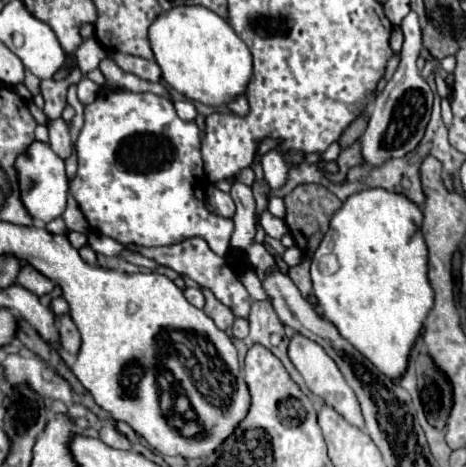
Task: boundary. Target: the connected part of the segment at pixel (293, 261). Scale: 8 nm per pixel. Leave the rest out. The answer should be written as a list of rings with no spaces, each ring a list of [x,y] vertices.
[[[289,247],[285,253],[283,253],[283,261],[289,265],[289,267],[295,267],[303,261],[303,253],[299,247]]]

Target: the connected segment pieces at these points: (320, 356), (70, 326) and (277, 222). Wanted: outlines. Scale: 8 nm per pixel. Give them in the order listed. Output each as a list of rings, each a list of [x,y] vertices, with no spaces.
[[[295,333],[289,341],[289,359],[295,365],[295,369],[303,375],[307,389],[321,397],[327,405],[331,405],[339,415],[343,415],[351,425],[363,429],[363,417],[361,417],[361,409],[359,409],[359,401],[353,393],[353,389],[347,385],[347,381],[343,379],[341,371],[337,369],[335,361],[325,353],[325,349],[321,349],[321,345],[317,345],[315,341],[309,341],[305,335]]]
[[[69,313],[61,315],[57,319],[57,327],[59,327],[59,335],[61,335],[61,345],[65,349],[65,353],[69,355],[77,355],[79,353],[79,347],[81,347],[81,337],[79,337],[79,331],[71,319]]]
[[[269,211],[261,213],[259,223],[261,223],[261,225],[263,225],[263,229],[267,231],[267,235],[269,235],[269,237],[273,237],[273,239],[281,239],[283,235],[287,235],[287,233],[289,233],[289,229],[287,229],[285,221],[283,221],[283,219],[279,219],[279,217],[273,217]]]

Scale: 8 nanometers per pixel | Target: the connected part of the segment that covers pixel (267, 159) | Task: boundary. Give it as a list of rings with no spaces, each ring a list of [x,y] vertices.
[[[275,149],[269,151],[267,155],[263,155],[261,165],[263,165],[263,171],[265,171],[265,181],[269,183],[271,189],[281,189],[287,183],[289,165],[281,157],[281,153],[277,153]]]

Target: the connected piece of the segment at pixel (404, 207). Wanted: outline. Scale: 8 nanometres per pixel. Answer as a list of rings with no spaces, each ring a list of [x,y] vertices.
[[[363,189],[359,193],[353,193],[343,205],[341,209],[333,215],[329,231],[325,233],[323,241],[319,243],[313,259],[311,259],[311,279],[313,279],[313,293],[317,297],[317,303],[321,307],[321,313],[327,321],[331,321],[339,333],[359,351],[363,353],[381,373],[385,373],[389,379],[399,379],[405,373],[407,367],[407,359],[411,353],[411,347],[423,327],[423,321],[429,313],[429,309],[433,307],[433,289],[429,285],[427,279],[427,245],[425,239],[421,237],[421,221],[423,221],[423,211],[419,205],[413,205],[413,201],[409,201],[409,197],[401,197],[401,193],[389,193],[387,189]]]

